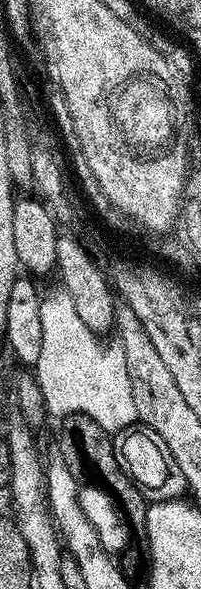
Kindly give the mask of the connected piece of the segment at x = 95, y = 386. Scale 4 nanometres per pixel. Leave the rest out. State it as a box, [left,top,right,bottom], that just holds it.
[36,287,138,435]

